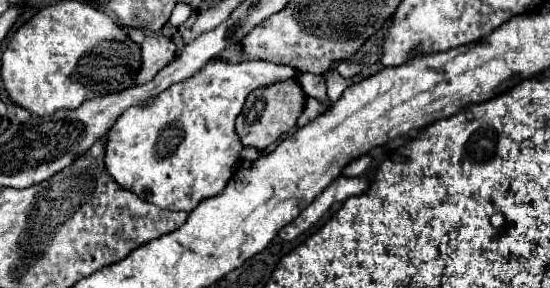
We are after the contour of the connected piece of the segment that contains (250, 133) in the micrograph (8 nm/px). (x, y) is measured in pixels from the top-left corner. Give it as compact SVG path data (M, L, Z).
M295 79L275 83L269 87L259 87L245 101L241 115L237 115L235 131L245 147L255 147L259 151L265 151L269 145L273 145L279 137L283 137L285 133L289 133L295 127L295 121L301 115L303 105L305 105L305 93L301 91L301 87Z

